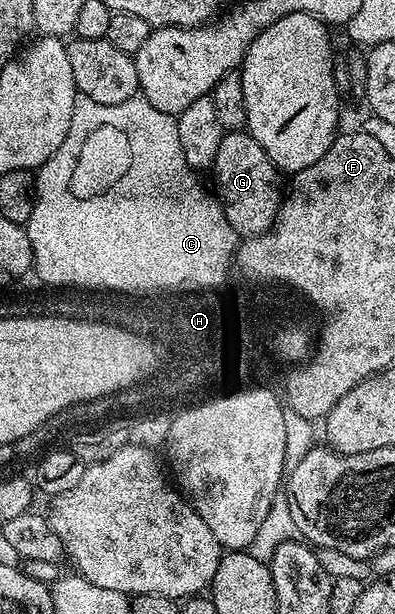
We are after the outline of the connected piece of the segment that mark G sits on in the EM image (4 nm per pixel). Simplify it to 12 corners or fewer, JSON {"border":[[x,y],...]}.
{"border":[[226,132],[212,165],[242,238],[273,226],[284,184],[260,142]]}

